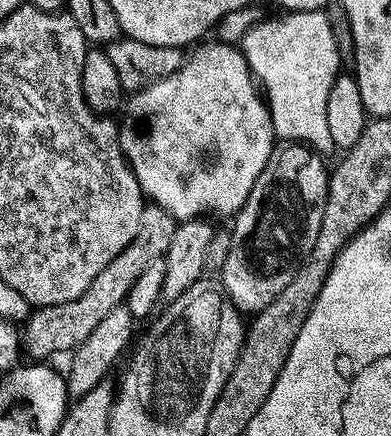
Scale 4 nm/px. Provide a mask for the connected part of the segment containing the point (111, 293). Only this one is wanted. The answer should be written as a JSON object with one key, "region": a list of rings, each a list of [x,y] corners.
{"region":[[[153,205],[143,206],[140,213],[140,229],[136,229],[136,237],[128,241],[128,245],[104,269],[100,269],[99,275],[92,280],[92,285],[80,293],[72,301],[64,301],[60,305],[48,305],[31,310],[20,331],[20,343],[31,355],[34,361],[50,361],[53,355],[73,353],[80,344],[91,336],[96,325],[107,317],[112,309],[125,304],[132,285],[136,285],[136,277],[152,265],[152,261],[162,259],[165,256],[168,244],[172,242],[172,233],[176,226],[176,220],[164,209]]]}

